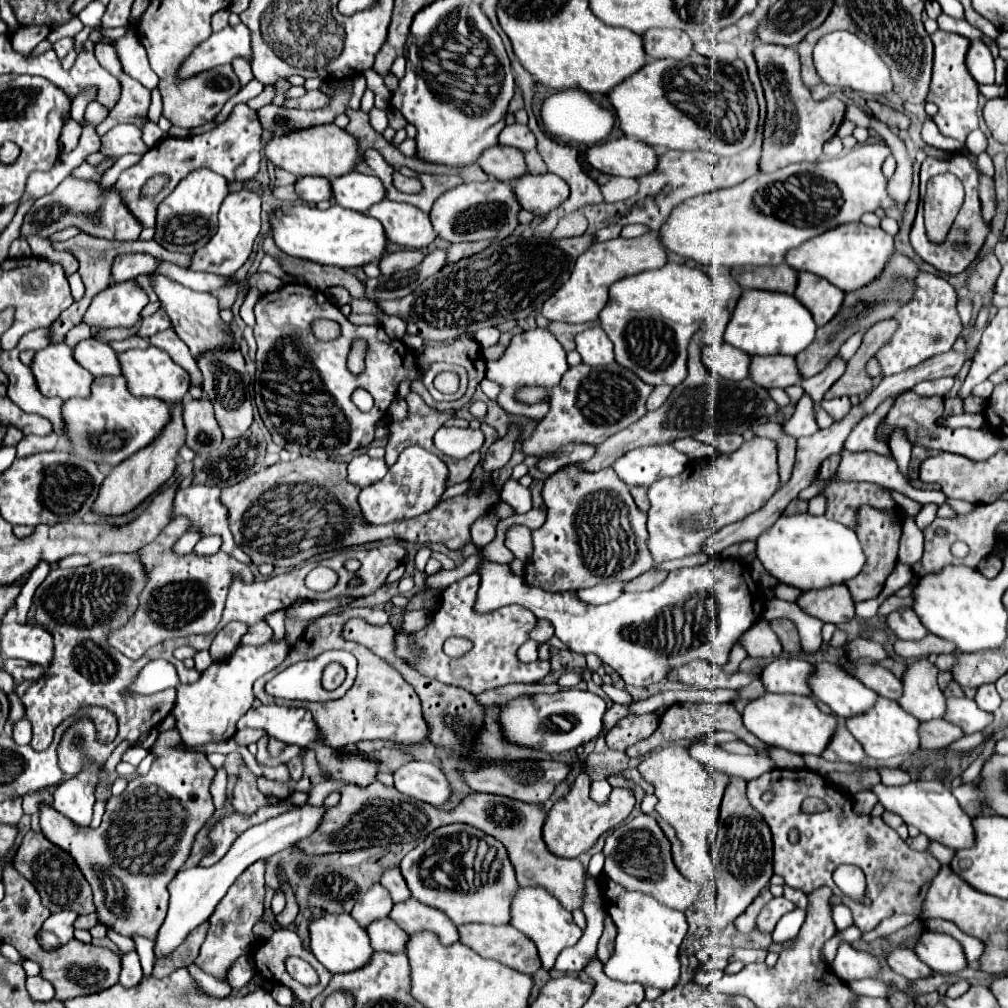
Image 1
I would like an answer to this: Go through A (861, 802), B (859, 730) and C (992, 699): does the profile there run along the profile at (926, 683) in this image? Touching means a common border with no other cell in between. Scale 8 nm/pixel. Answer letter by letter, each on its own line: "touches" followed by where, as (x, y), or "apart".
A: apart
B: touches (907, 711)
C: apart

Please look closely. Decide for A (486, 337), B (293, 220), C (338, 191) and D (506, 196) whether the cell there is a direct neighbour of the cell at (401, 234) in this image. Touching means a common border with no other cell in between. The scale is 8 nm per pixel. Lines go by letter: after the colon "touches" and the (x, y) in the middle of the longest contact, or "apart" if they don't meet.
A: apart
B: touches (381, 225)
C: touches (373, 204)
D: touches (432, 226)

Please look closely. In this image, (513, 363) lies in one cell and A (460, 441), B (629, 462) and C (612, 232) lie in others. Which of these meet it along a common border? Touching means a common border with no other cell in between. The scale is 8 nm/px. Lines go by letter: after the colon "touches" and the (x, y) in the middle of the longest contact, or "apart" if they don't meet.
A: apart
B: apart
C: apart

